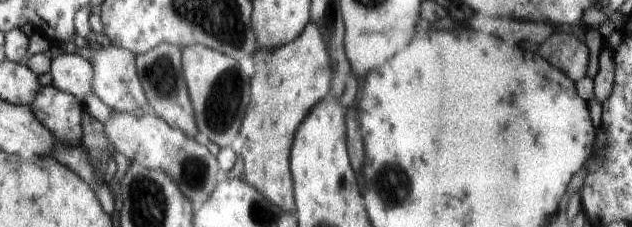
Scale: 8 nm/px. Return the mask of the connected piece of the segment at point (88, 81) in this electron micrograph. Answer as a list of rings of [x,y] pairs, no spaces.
[[[60,54],[51,59],[47,82],[59,91],[81,99],[92,94],[92,63],[77,54]]]

